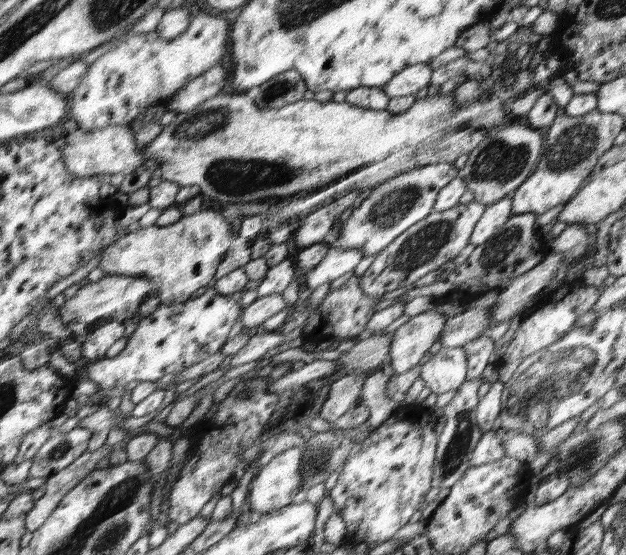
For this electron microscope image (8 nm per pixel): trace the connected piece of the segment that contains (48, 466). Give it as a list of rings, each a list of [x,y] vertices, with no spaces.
[[[75,428],[67,434],[55,431],[54,437],[33,459],[30,477],[53,477],[89,451],[94,433],[91,429]]]

